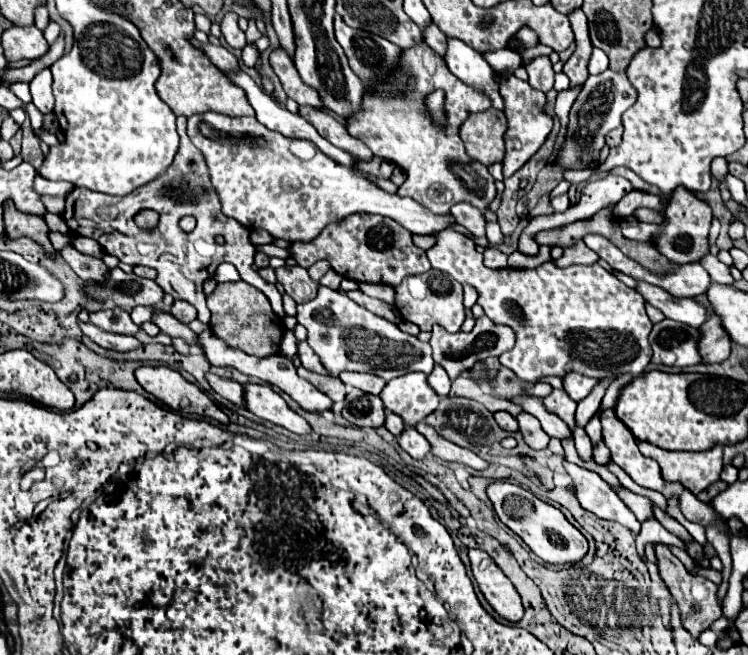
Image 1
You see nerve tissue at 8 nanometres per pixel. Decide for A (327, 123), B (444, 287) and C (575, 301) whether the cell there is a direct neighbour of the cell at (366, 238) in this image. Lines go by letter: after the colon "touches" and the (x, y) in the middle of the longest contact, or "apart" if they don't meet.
A: apart
B: touches (411, 276)
C: touches (428, 260)

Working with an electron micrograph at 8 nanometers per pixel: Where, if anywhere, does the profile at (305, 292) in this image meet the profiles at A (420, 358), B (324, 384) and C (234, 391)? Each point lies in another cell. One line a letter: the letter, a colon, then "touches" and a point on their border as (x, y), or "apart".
A: touches (311, 299)
B: apart
C: apart

